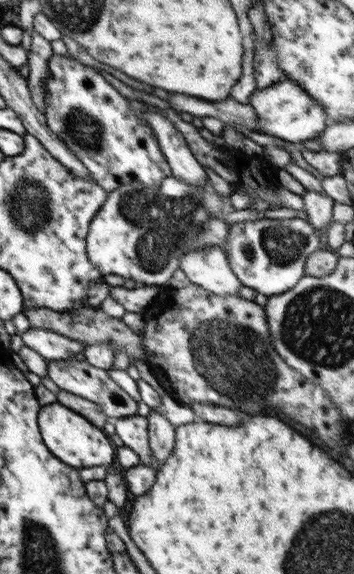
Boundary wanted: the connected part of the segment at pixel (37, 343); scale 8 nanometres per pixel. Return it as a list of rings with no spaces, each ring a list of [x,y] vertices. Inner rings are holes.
[[[31,327],[20,336],[24,345],[34,349],[46,360],[74,360],[74,356],[84,353],[87,347],[84,343],[53,330]]]

